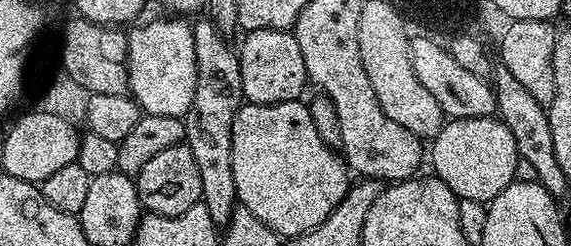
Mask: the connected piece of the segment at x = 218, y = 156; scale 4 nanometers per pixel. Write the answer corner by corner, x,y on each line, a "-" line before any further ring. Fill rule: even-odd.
205,17
192,24
194,55
197,56
197,87
193,103
184,117
184,140
197,162
202,181
202,204
209,211
217,227
231,221
238,204
234,186
232,161
233,119
243,104
241,73
238,52
227,45
228,41

